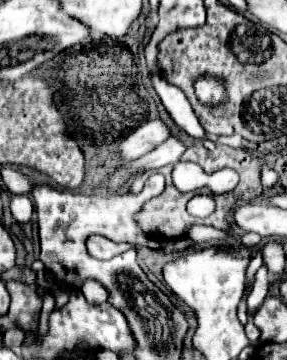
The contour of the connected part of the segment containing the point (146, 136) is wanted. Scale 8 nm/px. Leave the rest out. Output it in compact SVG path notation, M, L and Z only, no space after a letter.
M157 118L157 120L147 120L139 124L133 132L125 136L125 140L119 144L119 154L127 160L135 160L163 144L171 136L169 126Z

